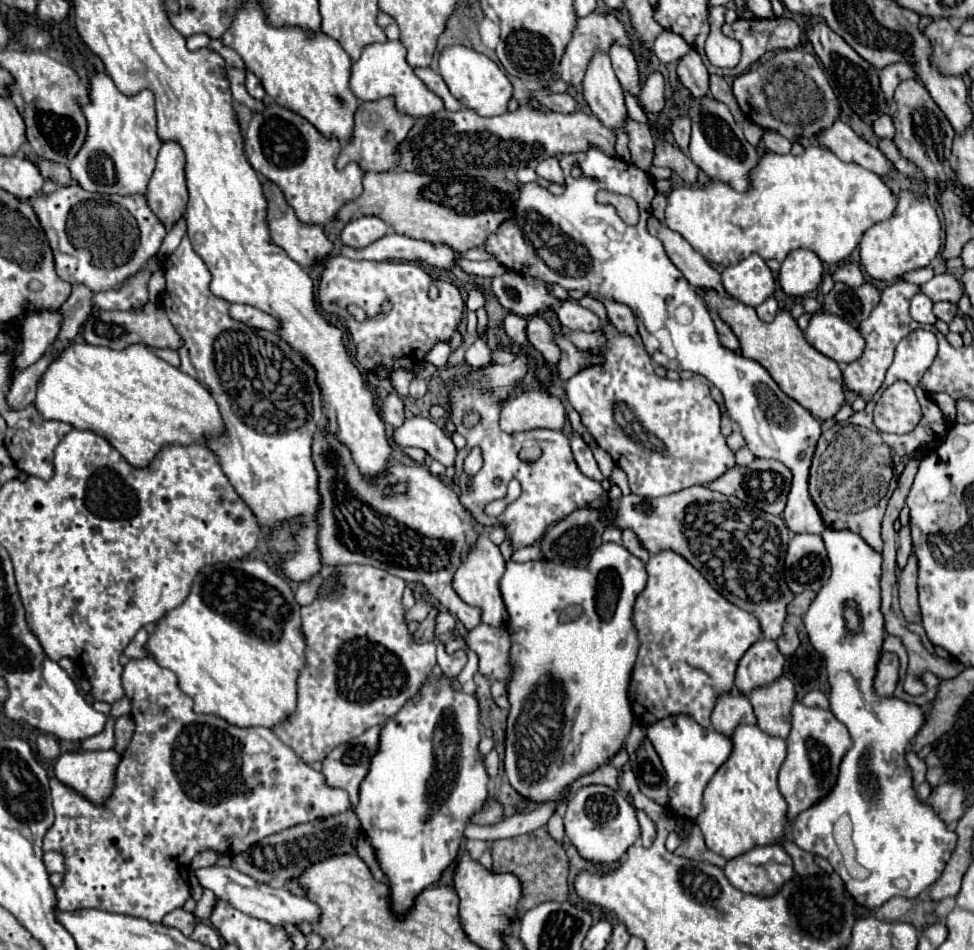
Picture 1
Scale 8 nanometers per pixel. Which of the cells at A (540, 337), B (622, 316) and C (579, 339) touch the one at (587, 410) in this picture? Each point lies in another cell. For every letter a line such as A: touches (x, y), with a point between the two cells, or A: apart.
A: apart
B: touches (621, 332)
C: touches (605, 341)

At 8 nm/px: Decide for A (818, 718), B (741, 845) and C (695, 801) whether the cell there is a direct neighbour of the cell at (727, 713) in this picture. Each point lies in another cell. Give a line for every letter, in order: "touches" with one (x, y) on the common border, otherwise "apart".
A: apart
B: touches (741, 724)
C: touches (720, 732)

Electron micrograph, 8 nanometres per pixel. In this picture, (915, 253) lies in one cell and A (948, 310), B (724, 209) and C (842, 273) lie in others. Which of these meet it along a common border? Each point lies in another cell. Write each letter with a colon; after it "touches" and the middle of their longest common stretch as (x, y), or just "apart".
A: apart
B: touches (879, 221)
C: touches (863, 271)

